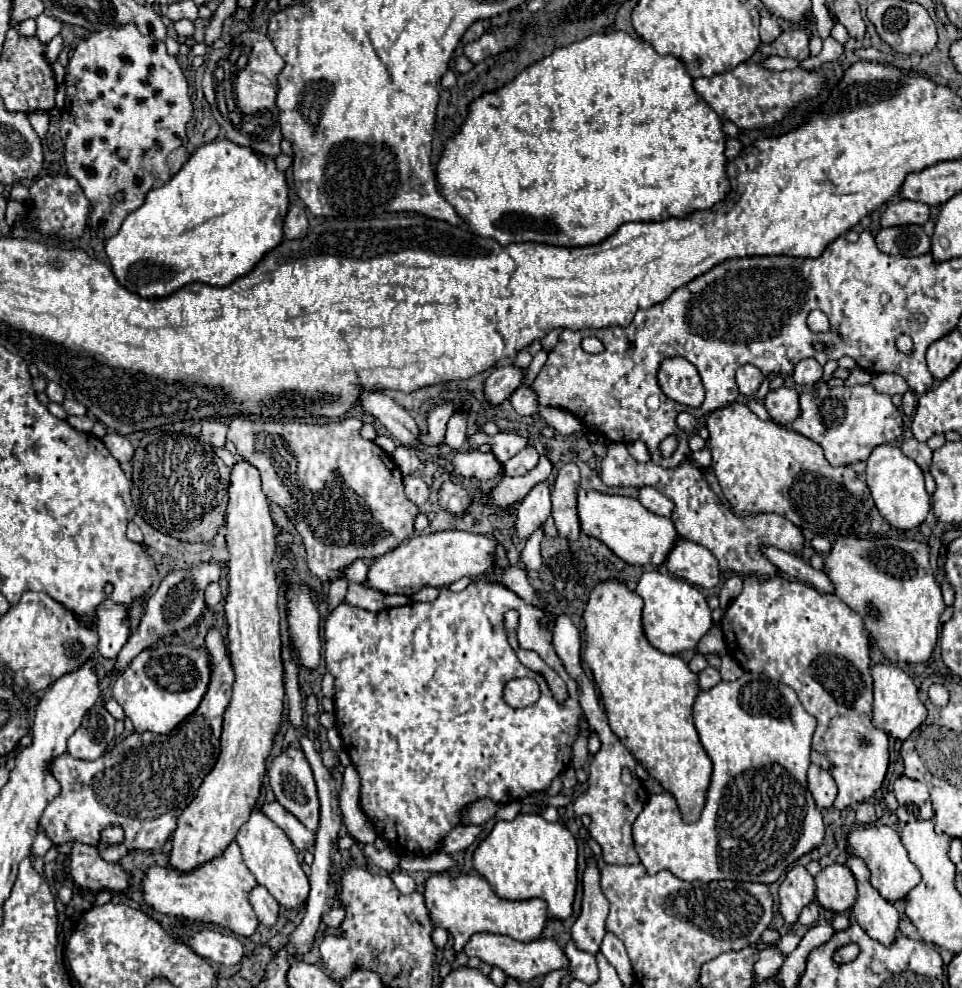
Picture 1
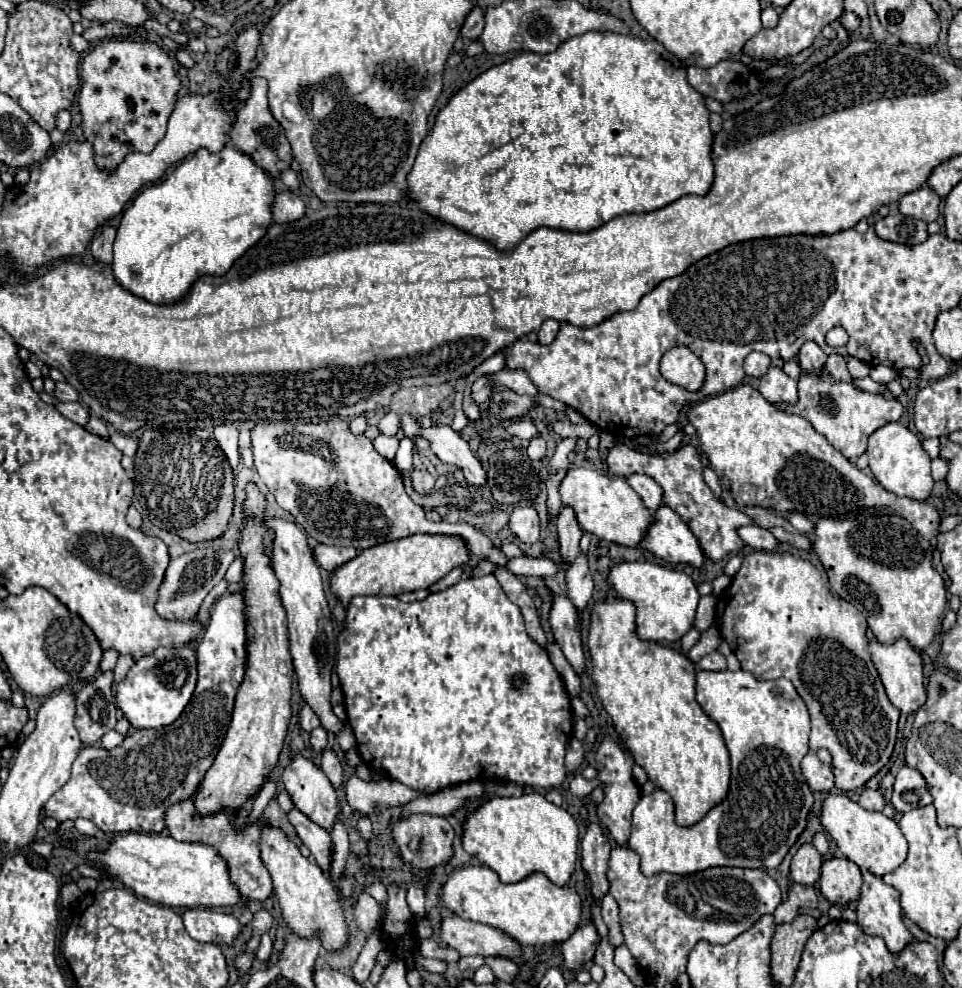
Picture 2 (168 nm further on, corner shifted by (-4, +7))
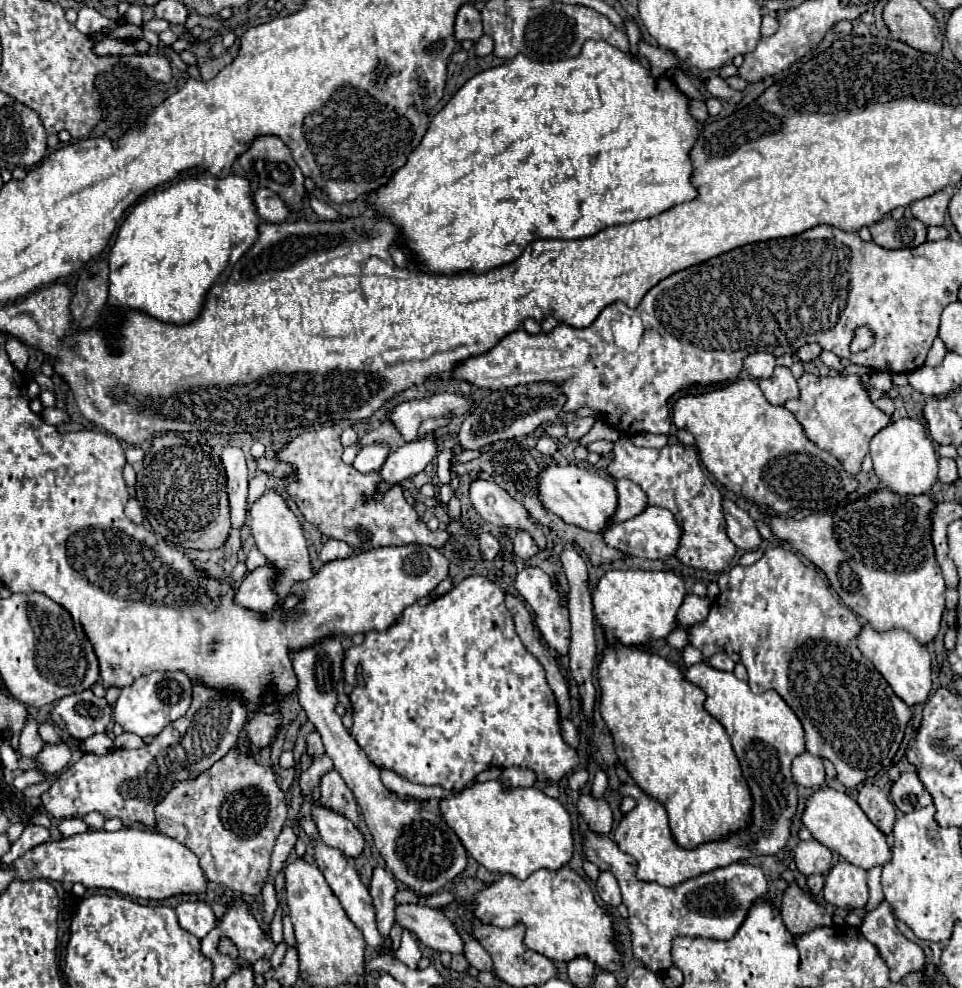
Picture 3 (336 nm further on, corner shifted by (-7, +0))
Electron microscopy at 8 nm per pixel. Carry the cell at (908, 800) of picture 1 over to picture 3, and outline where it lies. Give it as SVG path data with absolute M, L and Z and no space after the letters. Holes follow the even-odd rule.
M903 772L897 782L891 786L891 800L895 808L903 814L909 814L917 808L917 796L923 792L923 784L915 772Z

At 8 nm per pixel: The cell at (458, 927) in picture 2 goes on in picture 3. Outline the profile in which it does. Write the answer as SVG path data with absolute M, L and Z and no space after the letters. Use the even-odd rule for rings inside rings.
M403 904L395 908L395 922L411 930L425 946L437 952L463 954L465 940L455 924L435 908L423 908L417 904Z

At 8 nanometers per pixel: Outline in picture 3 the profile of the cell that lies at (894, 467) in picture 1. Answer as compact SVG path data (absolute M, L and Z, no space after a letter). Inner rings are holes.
M913 418L893 420L871 440L871 458L873 470L879 480L899 496L919 496L927 494L937 480L937 454L931 440L925 434L921 422Z

